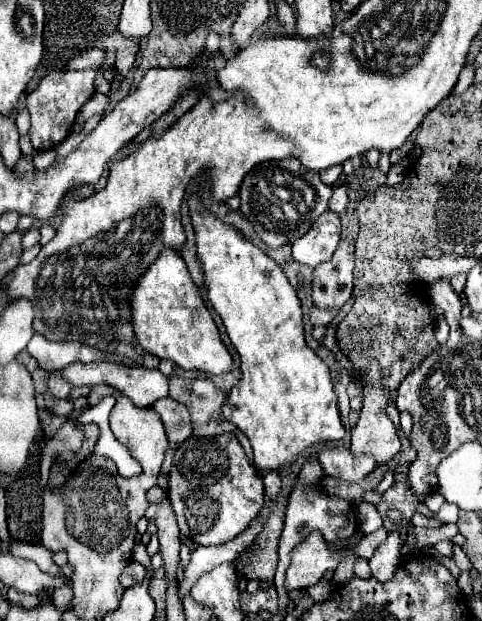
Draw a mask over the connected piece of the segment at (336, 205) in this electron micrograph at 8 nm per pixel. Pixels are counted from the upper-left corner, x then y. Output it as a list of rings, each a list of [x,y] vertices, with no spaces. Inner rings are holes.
[[[339,185],[339,187],[335,187],[335,191],[333,191],[333,197],[331,197],[331,205],[329,205],[329,209],[333,211],[333,213],[337,213],[337,215],[341,215],[343,211],[345,211],[345,207],[347,207],[347,189],[349,189],[349,185]]]

